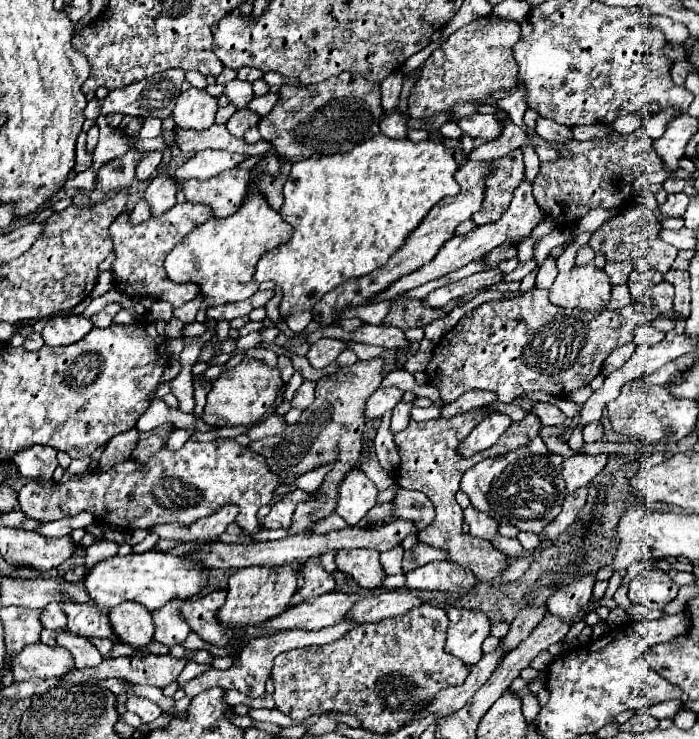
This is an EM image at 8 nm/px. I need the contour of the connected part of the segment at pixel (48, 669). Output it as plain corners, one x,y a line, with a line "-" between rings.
40,642
30,644
20,654
12,656
10,664
14,682
24,682
30,678
66,676
70,668
74,668
74,658
66,648
50,648

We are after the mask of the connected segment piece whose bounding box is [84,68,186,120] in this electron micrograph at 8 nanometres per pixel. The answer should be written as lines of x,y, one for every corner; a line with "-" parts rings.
172,68
172,70
164,70
164,72
158,72
150,78
144,78
140,82
134,82
130,84
128,88
124,90
116,90
116,92
110,92
108,98
104,100
90,100
88,106
84,108
84,116
90,118
90,120
96,120
100,114
110,114
110,112
120,112
120,114
130,114
130,116
142,116
142,118
160,118
164,120
166,116
172,114
172,108
174,108
174,102
178,100
178,94
182,92
182,82
186,80
186,72
184,70
178,70
178,68

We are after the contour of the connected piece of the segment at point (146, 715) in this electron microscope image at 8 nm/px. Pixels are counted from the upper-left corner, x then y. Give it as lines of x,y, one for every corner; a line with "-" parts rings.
128,696
128,702
126,702
126,710
138,714
142,718
142,722
152,722
156,720
160,714
162,714
162,708
150,700
144,700
144,698
138,698
138,696

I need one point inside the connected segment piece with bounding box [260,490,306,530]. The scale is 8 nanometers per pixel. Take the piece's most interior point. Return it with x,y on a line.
279,517

